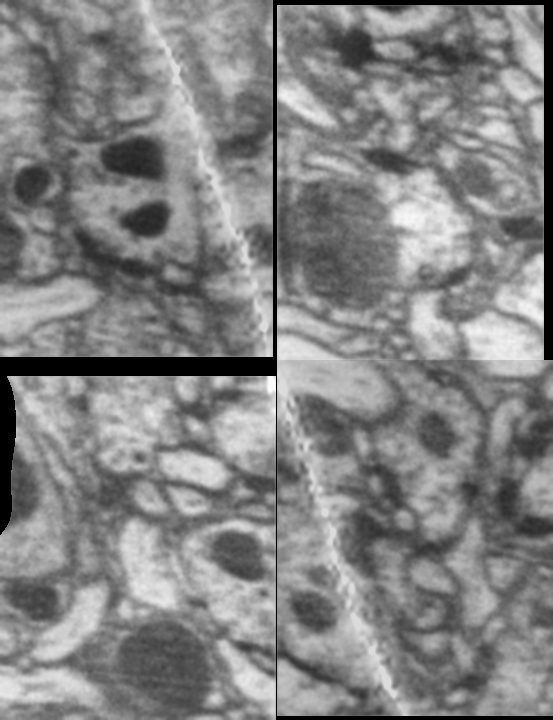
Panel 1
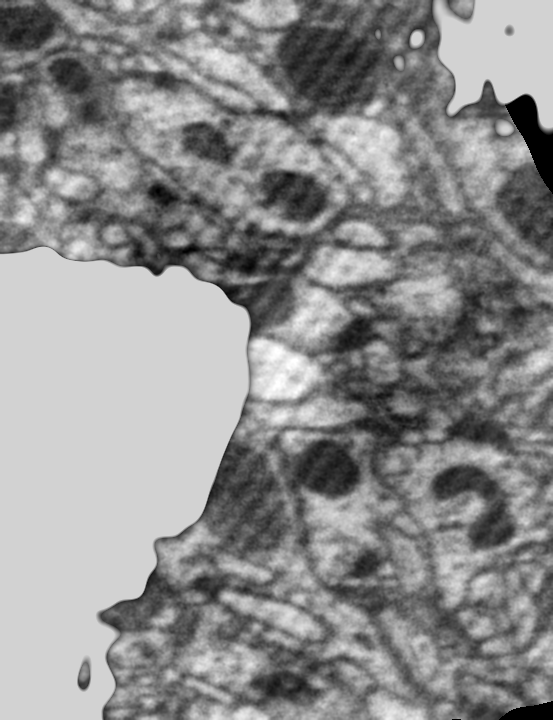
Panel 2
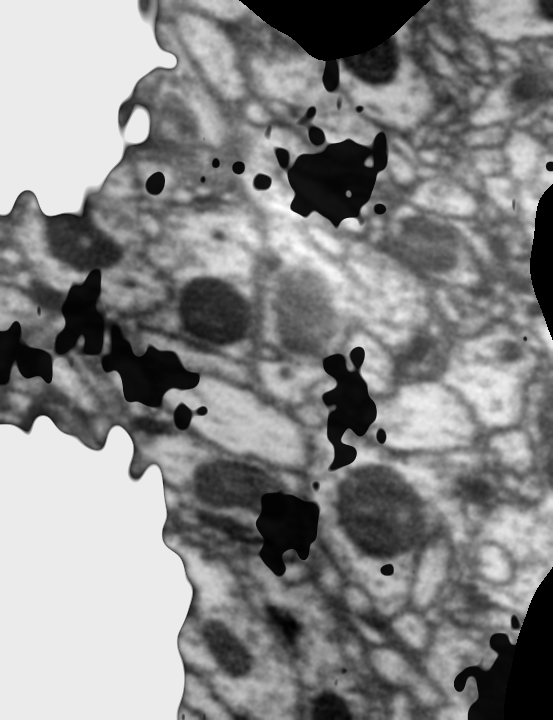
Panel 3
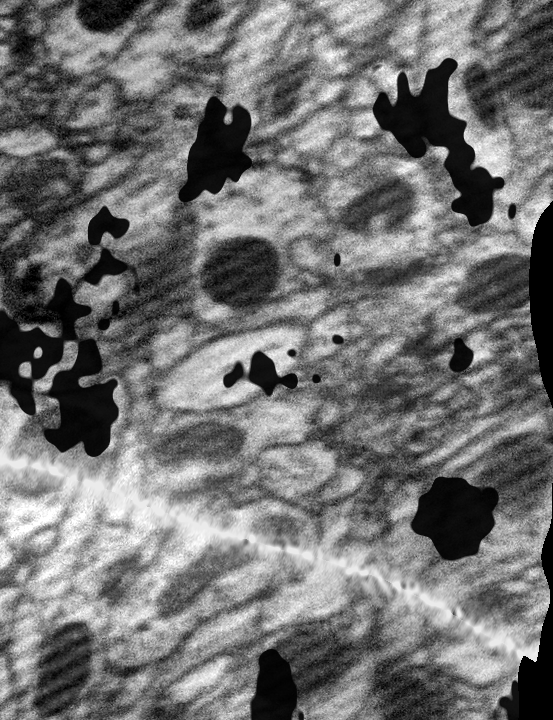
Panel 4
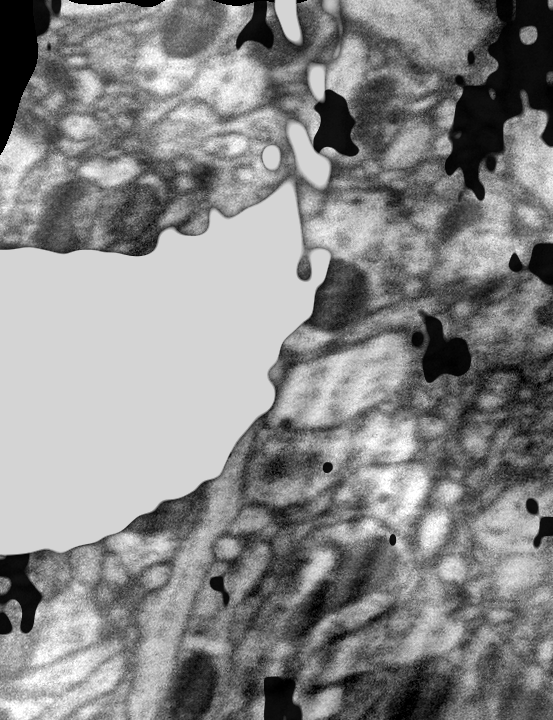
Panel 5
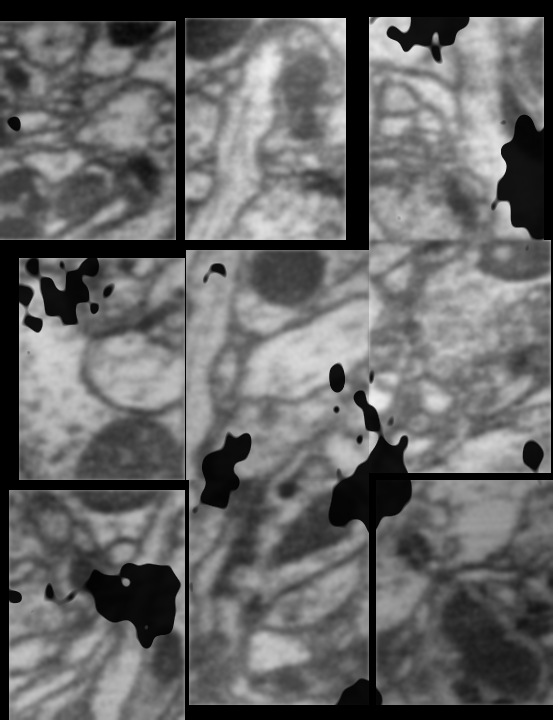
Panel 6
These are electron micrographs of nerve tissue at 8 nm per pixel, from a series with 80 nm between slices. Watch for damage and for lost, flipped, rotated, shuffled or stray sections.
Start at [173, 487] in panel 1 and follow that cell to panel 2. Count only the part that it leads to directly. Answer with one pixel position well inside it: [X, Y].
[352, 230]

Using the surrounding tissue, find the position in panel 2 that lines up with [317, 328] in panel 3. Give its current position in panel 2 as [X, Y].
[221, 481]

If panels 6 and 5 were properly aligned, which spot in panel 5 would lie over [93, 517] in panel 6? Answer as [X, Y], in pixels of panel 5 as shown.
[126, 540]

